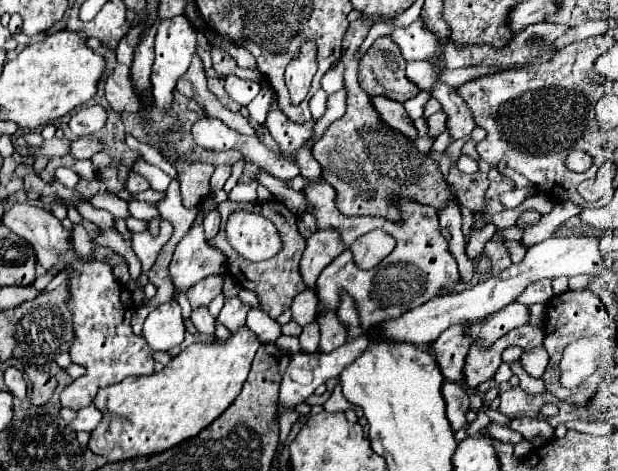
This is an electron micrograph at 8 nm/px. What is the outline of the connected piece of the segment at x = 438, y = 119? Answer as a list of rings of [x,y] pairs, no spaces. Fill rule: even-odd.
[[[436,112],[436,114],[432,114],[430,118],[428,118],[428,126],[430,126],[430,136],[438,136],[438,134],[442,134],[444,132],[444,128],[446,128],[446,116],[444,116],[444,112]]]

